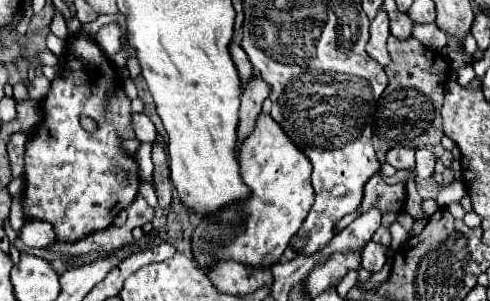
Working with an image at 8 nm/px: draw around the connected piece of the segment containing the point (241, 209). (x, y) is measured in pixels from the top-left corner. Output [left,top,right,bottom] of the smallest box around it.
[191,115,313,273]

